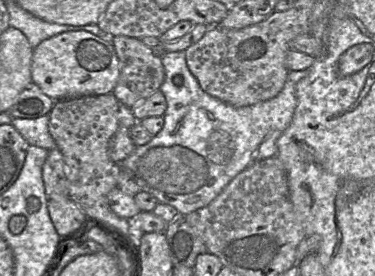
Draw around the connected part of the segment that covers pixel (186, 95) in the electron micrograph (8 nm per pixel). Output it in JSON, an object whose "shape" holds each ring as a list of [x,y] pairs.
{"shape":[[[165,52],[162,56],[165,79],[159,88],[166,99],[163,128],[143,146],[135,146],[130,129],[136,124],[131,108],[119,102],[118,129],[110,142],[109,157],[119,163],[136,182],[139,191],[154,196],[158,203],[173,206],[181,215],[187,215],[212,202],[225,186],[240,172],[254,163],[277,155],[278,140],[289,127],[297,106],[296,84],[307,70],[289,71],[282,90],[273,98],[253,105],[234,107],[202,90],[189,71],[185,52]]]}

